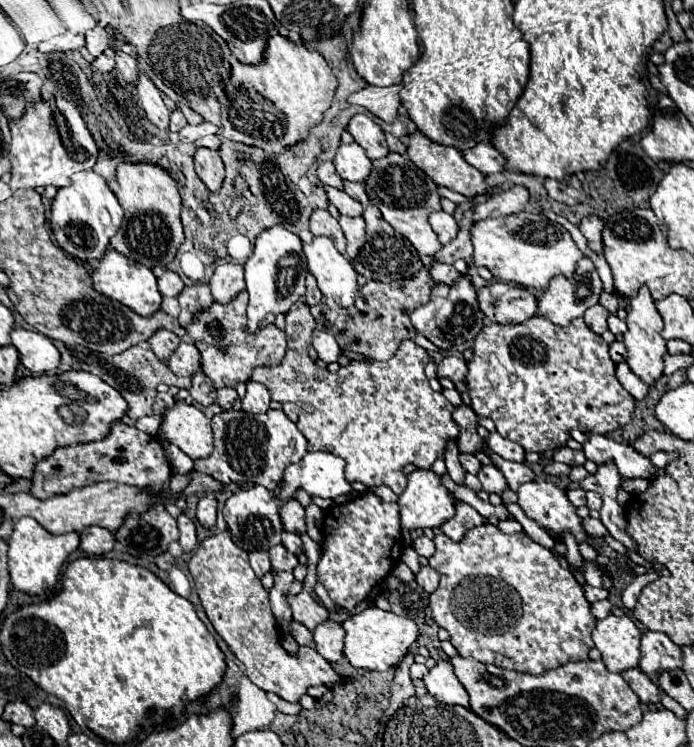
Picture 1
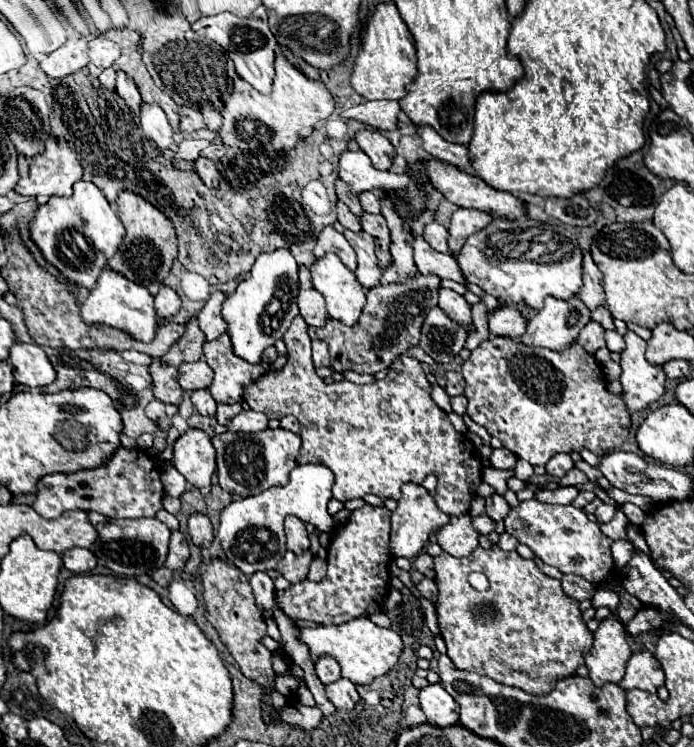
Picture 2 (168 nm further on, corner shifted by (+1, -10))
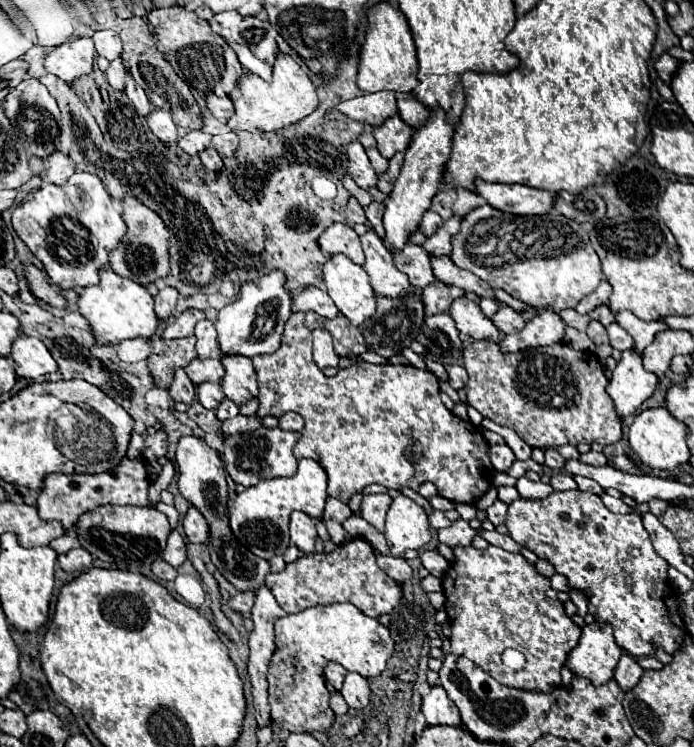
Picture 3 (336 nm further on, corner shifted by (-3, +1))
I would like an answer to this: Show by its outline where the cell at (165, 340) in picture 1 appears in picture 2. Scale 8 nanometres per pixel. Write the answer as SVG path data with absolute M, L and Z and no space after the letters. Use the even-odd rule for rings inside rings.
M152 358L148 368L154 384L154 396L164 404L178 406L182 400L182 388L178 384L178 368L162 364L160 358Z

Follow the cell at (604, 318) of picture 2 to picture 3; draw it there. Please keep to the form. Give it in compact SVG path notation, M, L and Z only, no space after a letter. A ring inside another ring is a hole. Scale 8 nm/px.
M602 305L602 307L598 307L598 309L594 309L592 313L588 313L588 319L590 321L600 321L604 327L608 327L612 321L614 321L614 313L606 307L606 305Z

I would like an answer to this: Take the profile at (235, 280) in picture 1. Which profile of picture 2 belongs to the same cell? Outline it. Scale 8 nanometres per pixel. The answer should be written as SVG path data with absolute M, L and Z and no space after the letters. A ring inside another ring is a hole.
M216 290L198 314L198 324L206 334L206 340L216 340L222 332L226 332L226 322L222 320L222 304L226 302L226 298L226 292Z

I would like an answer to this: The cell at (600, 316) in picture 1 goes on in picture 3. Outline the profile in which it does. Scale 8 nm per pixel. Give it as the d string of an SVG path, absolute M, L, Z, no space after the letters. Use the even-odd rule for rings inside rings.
M590 321L590 325L588 325L586 333L588 333L588 337L590 337L596 345L600 345L600 343L608 343L606 327L604 327L604 325L600 325L598 321Z

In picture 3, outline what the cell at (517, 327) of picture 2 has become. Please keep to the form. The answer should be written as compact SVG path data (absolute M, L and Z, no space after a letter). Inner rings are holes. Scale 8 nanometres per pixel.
M500 305L500 309L496 311L496 315L492 317L492 323L504 333L504 335L512 335L518 333L526 323L522 319L520 313L516 313L514 309L510 309L508 305Z

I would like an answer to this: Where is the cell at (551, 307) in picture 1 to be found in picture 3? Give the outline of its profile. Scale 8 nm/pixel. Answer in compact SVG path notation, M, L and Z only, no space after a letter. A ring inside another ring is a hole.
M540 309L520 333L500 337L498 345L502 353L516 353L520 349L546 347L546 345L560 343L562 337L564 337L564 323L558 317L558 313Z

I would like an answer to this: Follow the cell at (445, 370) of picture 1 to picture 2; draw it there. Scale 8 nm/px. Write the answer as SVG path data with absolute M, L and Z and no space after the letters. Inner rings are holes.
M446 372L446 392L448 396L456 396L456 394L464 394L464 378L460 372Z

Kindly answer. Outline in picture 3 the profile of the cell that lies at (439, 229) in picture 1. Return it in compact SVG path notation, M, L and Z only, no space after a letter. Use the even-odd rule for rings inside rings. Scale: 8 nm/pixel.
M426 211L424 217L422 217L422 221L420 221L420 227L418 227L418 229L420 229L426 237L430 237L440 225L442 225L442 217L440 217L438 213L434 213L434 211Z

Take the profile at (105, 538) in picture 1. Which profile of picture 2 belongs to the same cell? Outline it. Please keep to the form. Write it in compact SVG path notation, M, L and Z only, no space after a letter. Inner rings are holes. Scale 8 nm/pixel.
M72 548L62 554L64 568L72 570L74 574L86 574L96 566L96 556L88 548Z

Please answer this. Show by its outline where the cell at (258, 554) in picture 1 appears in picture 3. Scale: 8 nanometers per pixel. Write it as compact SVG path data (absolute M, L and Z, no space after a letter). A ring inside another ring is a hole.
M264 585L256 591L256 601L252 607L252 621L254 621L254 631L250 633L250 661L248 661L248 675L252 681L252 695L254 695L254 715L256 715L256 725L258 729L270 725L270 705L268 705L268 683L266 683L266 673L268 673L268 661L274 653L274 621L278 617L284 617L286 613L282 611L282 607L276 603L274 595L270 593L270 589Z

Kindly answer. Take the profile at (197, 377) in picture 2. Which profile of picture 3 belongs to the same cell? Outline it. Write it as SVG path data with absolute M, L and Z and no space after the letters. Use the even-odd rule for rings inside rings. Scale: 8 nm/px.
M210 357L210 359L194 359L190 361L190 365L184 369L186 375L192 379L194 385L200 385L200 383L220 383L222 377L224 377L224 367L220 363L218 357Z

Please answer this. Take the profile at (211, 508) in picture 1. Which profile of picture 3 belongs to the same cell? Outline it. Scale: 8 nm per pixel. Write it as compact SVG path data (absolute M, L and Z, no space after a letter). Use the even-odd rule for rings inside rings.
M196 507L188 509L182 525L184 525L184 533L190 543L206 543L208 541L208 523Z

